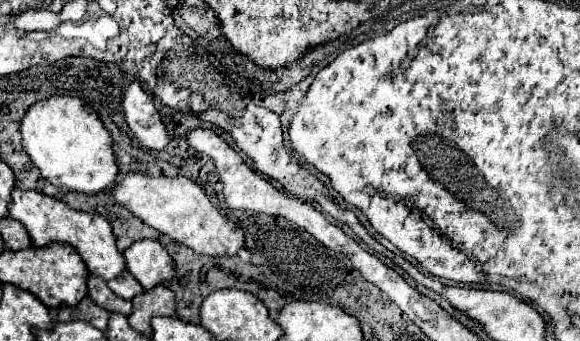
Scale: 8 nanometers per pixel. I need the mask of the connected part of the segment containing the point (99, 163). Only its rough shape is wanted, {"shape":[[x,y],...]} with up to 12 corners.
{"shape":[[82,99],[20,119],[22,149],[52,185],[114,185],[112,137]]}

